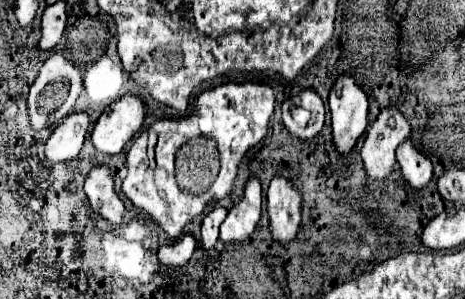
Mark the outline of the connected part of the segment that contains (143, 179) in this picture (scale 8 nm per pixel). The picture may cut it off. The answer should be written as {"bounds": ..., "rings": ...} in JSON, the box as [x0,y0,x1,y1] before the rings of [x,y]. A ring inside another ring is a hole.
{"bounds":[122,82,274,240],"rings":[[[230,82],[202,92],[198,96],[198,106],[192,114],[183,117],[182,120],[162,120],[152,124],[150,130],[154,130],[154,126],[164,126],[162,132],[154,130],[156,134],[154,142],[150,142],[150,130],[140,132],[140,136],[126,154],[128,174],[122,182],[124,196],[140,210],[148,212],[154,218],[154,222],[172,240],[176,240],[186,224],[190,224],[198,214],[204,214],[210,200],[222,200],[232,192],[232,184],[238,174],[238,164],[242,162],[244,154],[258,142],[262,142],[264,136],[268,134],[268,122],[272,112],[274,112],[274,92],[266,84]],[[198,136],[216,142],[220,154],[220,170],[218,174],[212,170],[194,170],[192,174],[178,178],[176,152]]]}

